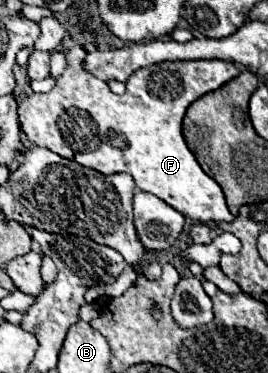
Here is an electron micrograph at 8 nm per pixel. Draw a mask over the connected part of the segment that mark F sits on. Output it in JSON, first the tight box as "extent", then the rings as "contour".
{"extent":[18,47,240,222],"contour":[[[75,47],[66,51],[66,70],[64,70],[62,76],[58,76],[56,86],[54,86],[48,94],[30,94],[26,100],[22,100],[22,104],[18,106],[18,116],[20,116],[22,132],[28,136],[28,140],[30,140],[32,144],[44,146],[44,148],[48,148],[48,150],[52,150],[52,152],[56,152],[56,154],[60,154],[60,156],[64,156],[64,158],[68,158],[68,160],[74,160],[74,162],[78,162],[78,164],[82,164],[82,166],[86,166],[86,168],[94,168],[94,170],[98,170],[100,174],[126,172],[126,174],[130,174],[130,176],[134,178],[134,182],[136,182],[136,186],[138,186],[140,190],[158,196],[158,198],[164,200],[168,206],[176,208],[178,212],[182,212],[184,216],[188,216],[188,218],[192,218],[192,220],[198,220],[198,222],[220,222],[220,220],[226,220],[226,222],[230,222],[230,220],[234,220],[234,216],[232,216],[232,212],[228,210],[228,204],[226,204],[226,198],[224,198],[222,188],[200,168],[200,164],[196,162],[194,154],[192,154],[190,148],[186,146],[186,140],[184,140],[184,136],[182,136],[182,118],[184,118],[188,106],[190,106],[194,100],[198,100],[200,96],[204,96],[204,94],[208,94],[208,92],[212,92],[212,90],[218,90],[220,86],[224,86],[226,82],[230,82],[232,78],[236,78],[238,74],[240,74],[238,66],[236,66],[234,62],[228,62],[228,60],[178,60],[178,62],[158,62],[158,64],[152,64],[152,66],[148,66],[148,68],[140,68],[138,72],[134,72],[134,74],[128,78],[128,82],[126,82],[128,92],[126,92],[124,96],[116,96],[116,94],[108,88],[106,82],[100,82],[96,76],[92,76],[90,72],[86,72],[86,68],[84,68],[83,47]]]}

